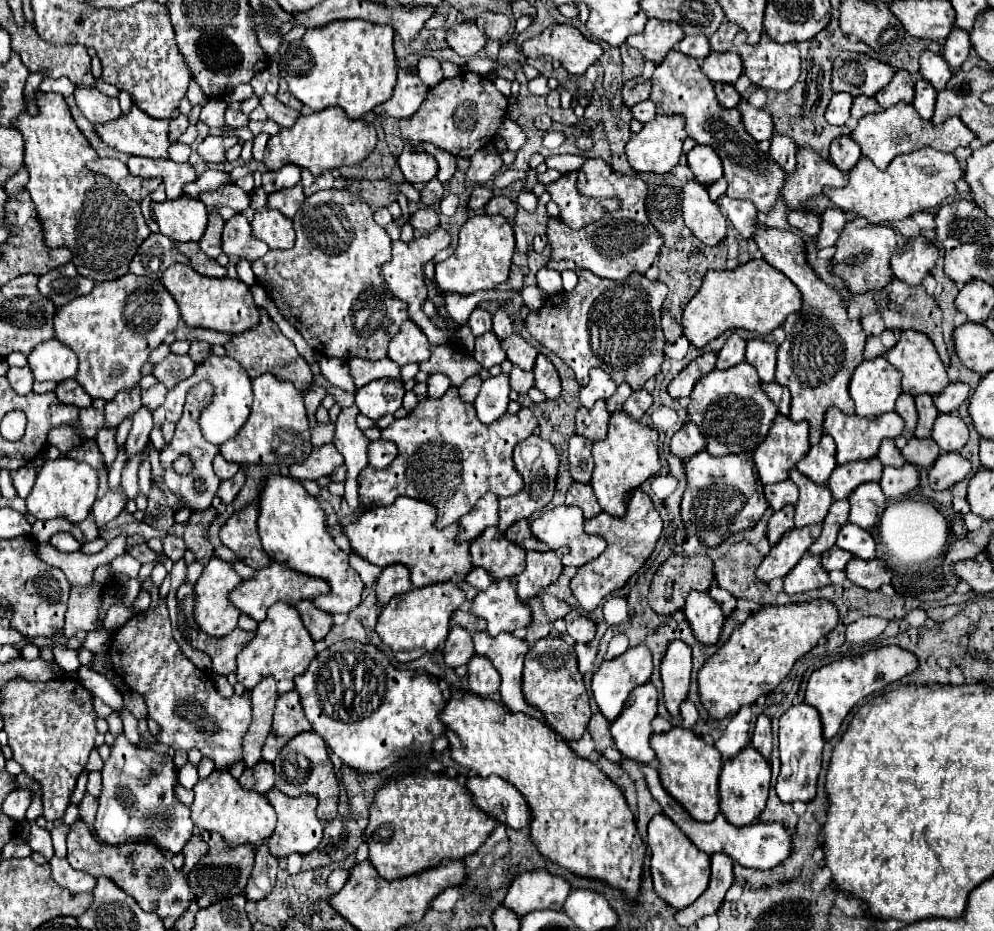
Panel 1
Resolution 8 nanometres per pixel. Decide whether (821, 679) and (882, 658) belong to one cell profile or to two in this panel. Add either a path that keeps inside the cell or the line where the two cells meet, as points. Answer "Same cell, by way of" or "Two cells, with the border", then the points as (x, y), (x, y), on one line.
Same cell, by way of (838, 671), (862, 672)

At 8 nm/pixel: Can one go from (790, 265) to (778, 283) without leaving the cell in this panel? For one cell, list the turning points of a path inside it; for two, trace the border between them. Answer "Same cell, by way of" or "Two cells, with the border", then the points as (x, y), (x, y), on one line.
Two cells, with the border (760, 258), (768, 262), (770, 266), (780, 270), (782, 274), (785, 274), (798, 287), (802, 295), (800, 311), (790, 314), (781, 326)

